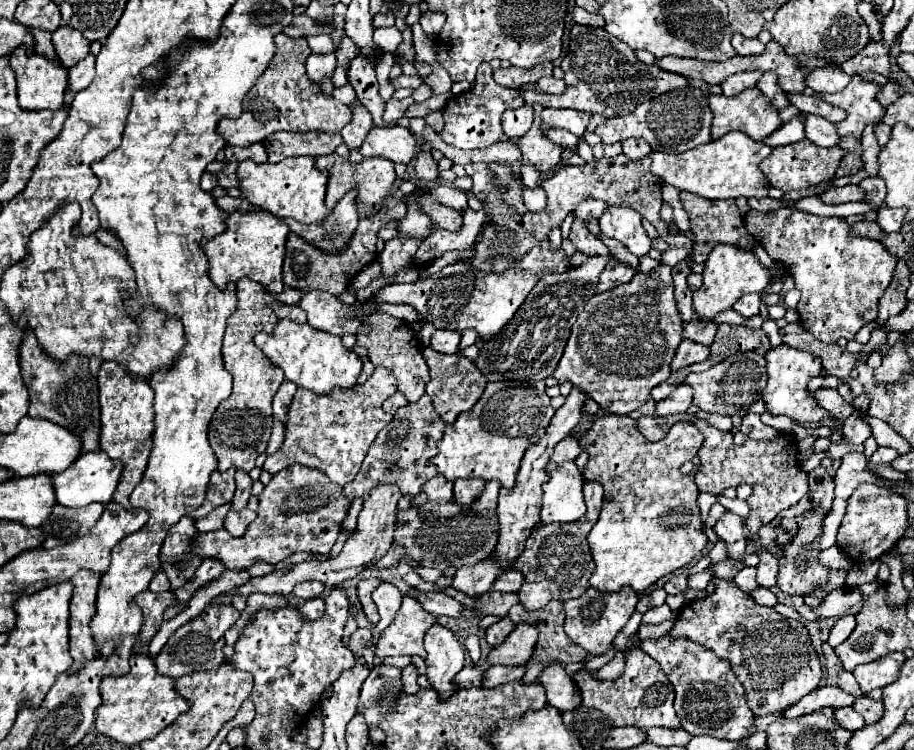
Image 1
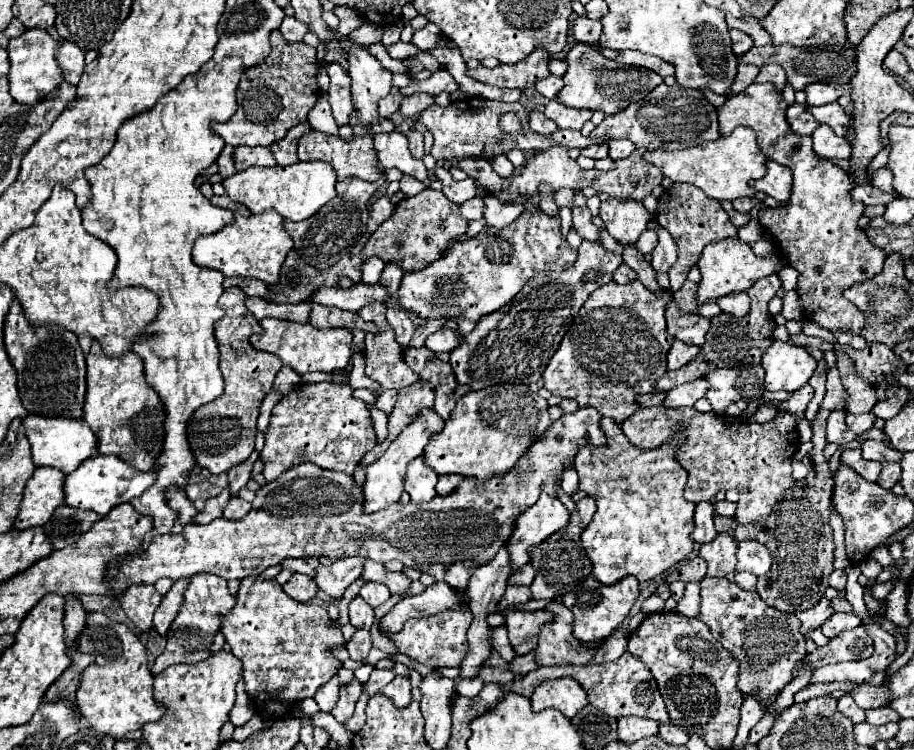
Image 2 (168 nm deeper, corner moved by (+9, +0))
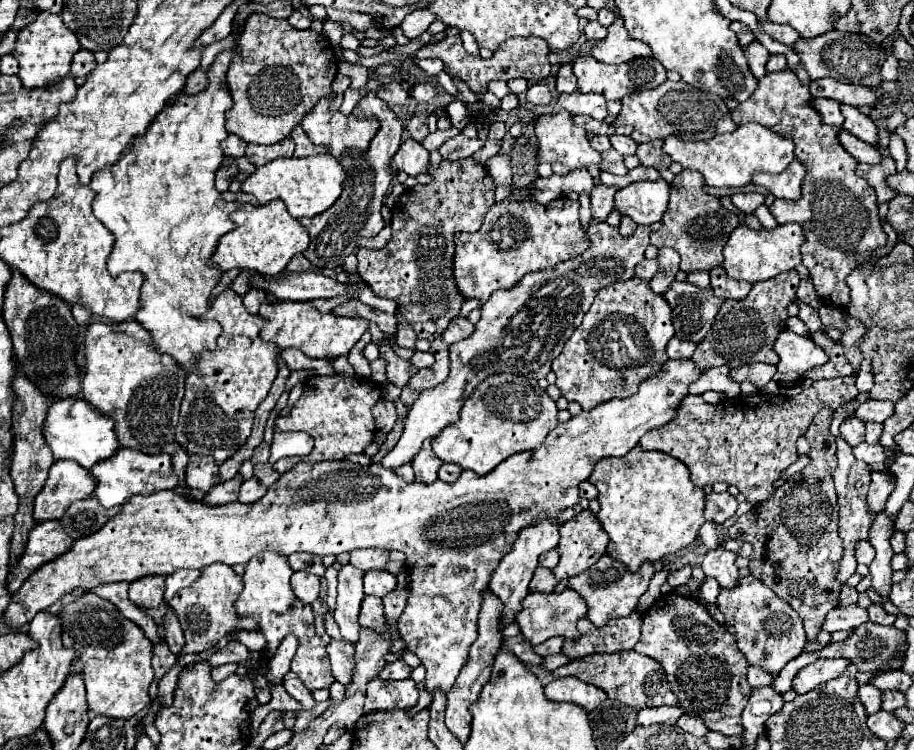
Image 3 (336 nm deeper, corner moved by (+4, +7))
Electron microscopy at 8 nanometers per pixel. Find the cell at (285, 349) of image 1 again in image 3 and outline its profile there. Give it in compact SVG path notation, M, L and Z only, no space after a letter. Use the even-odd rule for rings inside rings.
M279 301L279 303L265 303L259 309L259 315L265 321L265 327L261 331L263 341L273 341L279 349L301 349L311 359L337 359L349 355L353 345L361 339L361 335L367 331L369 321L365 319L347 319L337 317L333 313L319 313L307 303L291 303L291 301Z

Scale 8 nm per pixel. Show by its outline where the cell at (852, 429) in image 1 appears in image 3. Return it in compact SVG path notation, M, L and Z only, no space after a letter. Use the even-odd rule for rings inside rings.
M865 401L857 407L855 417L861 421L871 421L871 423L883 423L887 417L893 415L893 405L891 401Z

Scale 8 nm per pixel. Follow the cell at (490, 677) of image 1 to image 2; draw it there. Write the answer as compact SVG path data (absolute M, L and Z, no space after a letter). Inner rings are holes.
M528 652L524 656L514 658L514 662L510 662L510 670L518 672L518 674L528 674L528 672L532 672L536 668L538 668L538 664L536 664L536 652Z

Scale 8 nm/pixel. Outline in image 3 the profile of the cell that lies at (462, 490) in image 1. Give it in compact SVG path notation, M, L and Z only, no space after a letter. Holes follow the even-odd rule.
M443 463L441 469L439 469L439 479L445 481L445 483L455 483L461 475L461 467L459 465L449 465L449 463Z

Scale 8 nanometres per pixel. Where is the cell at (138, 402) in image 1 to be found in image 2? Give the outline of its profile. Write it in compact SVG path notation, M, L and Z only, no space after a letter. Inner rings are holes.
M92 342L86 356L86 400L84 400L84 420L90 424L100 440L100 454L114 454L124 458L124 462L146 472L156 462L156 452L160 456L164 444L164 420L166 408L160 396L148 386L144 376L144 360L134 352L126 352L118 358L110 358L102 352L100 342Z

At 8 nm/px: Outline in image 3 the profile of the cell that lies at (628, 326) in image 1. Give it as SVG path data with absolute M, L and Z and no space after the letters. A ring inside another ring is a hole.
M631 277L629 281L619 281L613 285L603 287L585 313L583 323L575 329L575 333L567 339L559 357L553 359L553 371L557 375L557 387L567 401L577 401L585 411L593 409L599 403L611 399L625 399L637 393L641 381L661 371L663 363L667 363L665 345L673 337L673 321L671 321L671 307L663 299L663 295L655 295L649 287L649 281Z

